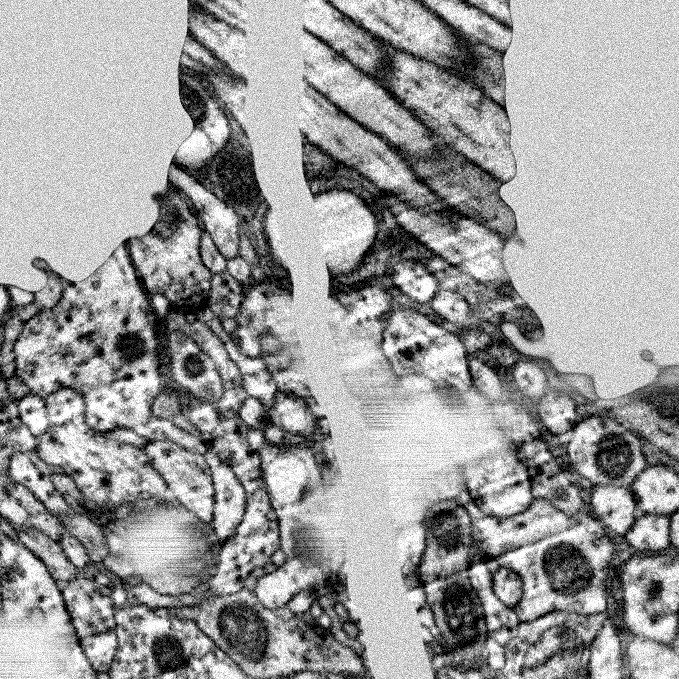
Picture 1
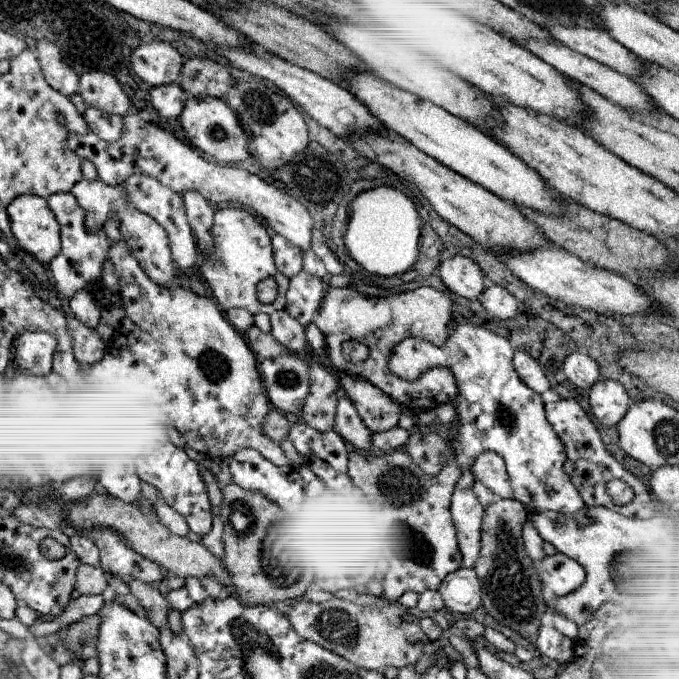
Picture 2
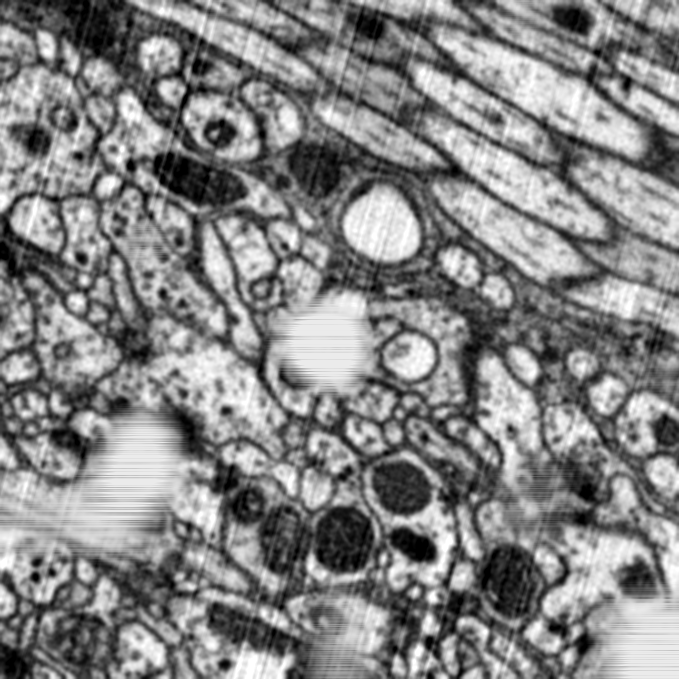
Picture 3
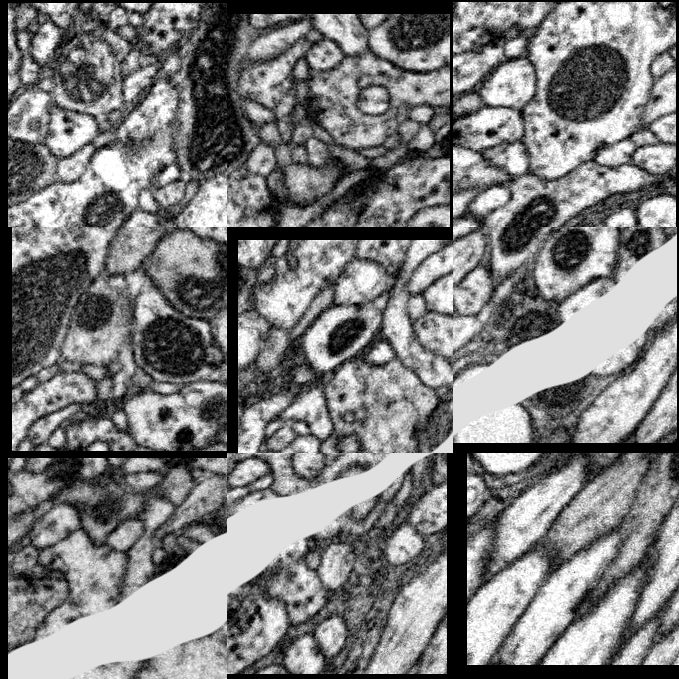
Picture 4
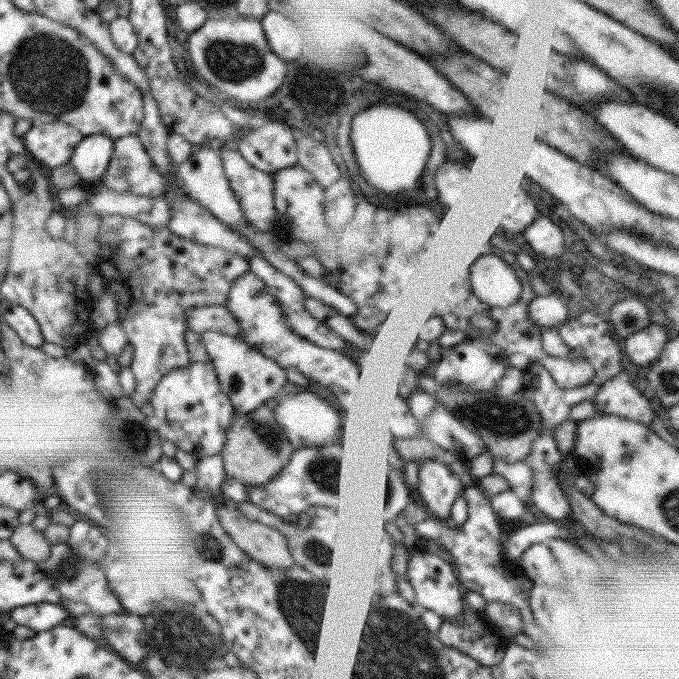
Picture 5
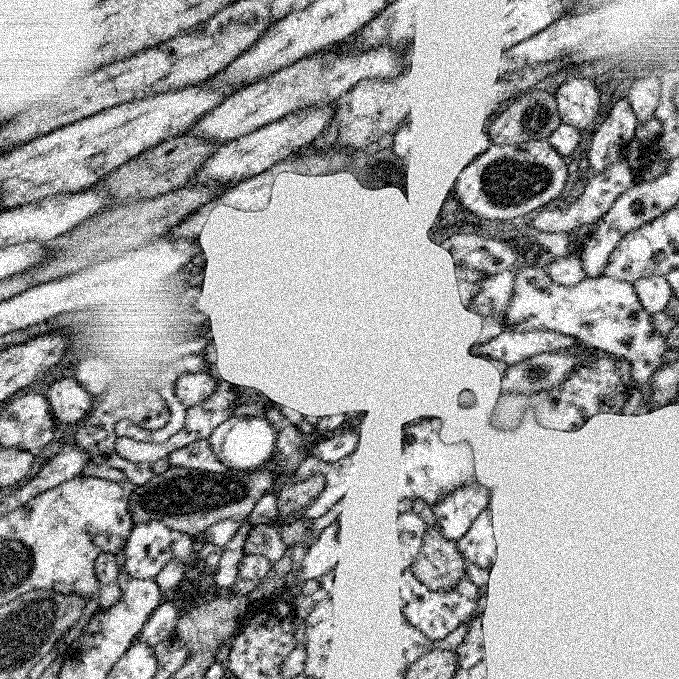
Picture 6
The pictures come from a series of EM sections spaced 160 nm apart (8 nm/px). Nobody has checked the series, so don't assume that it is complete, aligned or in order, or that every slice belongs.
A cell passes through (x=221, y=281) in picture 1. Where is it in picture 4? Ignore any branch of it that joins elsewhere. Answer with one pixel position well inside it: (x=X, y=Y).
(x=442, y=335)

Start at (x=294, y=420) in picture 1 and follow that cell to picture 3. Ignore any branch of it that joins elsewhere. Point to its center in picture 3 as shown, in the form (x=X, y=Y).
(x=367, y=398)

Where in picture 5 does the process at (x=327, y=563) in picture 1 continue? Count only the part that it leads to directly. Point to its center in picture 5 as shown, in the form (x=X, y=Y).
(x=437, y=487)

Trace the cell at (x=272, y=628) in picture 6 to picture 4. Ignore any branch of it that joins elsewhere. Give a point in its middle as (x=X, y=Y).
(x=63, y=390)

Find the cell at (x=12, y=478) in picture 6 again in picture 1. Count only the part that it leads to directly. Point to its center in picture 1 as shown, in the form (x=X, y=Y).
(x=614, y=506)

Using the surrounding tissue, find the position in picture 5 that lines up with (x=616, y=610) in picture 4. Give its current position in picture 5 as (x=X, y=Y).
(x=587, y=46)

